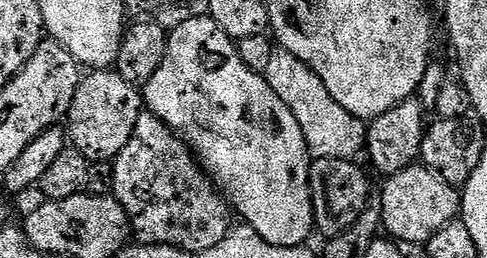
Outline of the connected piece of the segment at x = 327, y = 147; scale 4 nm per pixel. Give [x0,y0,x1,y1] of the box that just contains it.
[266,53,368,159]

